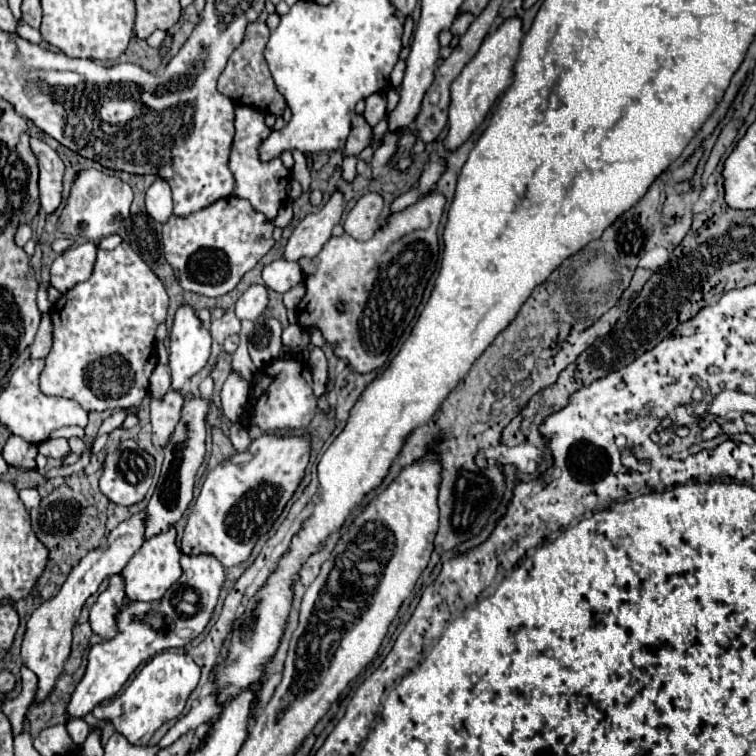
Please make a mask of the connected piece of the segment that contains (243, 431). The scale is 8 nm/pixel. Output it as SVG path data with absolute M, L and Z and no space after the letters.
M235 423L235 425L231 425L231 429L229 429L229 439L231 439L235 451L239 451L239 453L245 453L245 451L249 449L249 445L251 445L247 427L245 427L243 423Z

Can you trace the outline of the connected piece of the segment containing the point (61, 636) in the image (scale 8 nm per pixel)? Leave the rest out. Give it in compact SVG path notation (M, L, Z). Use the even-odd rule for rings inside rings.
M145 509L135 513L131 519L119 523L107 535L105 547L97 547L97 549L89 551L81 559L81 563L77 567L73 567L73 571L69 573L61 591L53 599L45 601L31 615L31 619L27 621L27 633L25 633L25 639L23 639L21 657L23 657L25 667L31 669L37 675L37 697L33 699L33 703L45 701L47 695L51 693L51 689L55 687L55 681L63 673L65 659L69 657L69 651L71 651L71 629L77 623L85 601L93 593L97 593L97 587L103 583L103 579L123 571L123 567L129 563L129 559L141 549L143 541L145 541Z

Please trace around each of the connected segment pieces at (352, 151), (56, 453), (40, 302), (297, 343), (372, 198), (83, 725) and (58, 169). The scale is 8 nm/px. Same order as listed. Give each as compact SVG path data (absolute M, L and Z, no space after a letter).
M355 115L353 117L353 127L345 145L343 155L359 155L365 147L379 147L381 139L373 139L373 129L367 125L367 121L363 119L363 115Z
M47 439L43 443L39 443L39 453L43 453L45 457L55 457L55 459L63 459L69 453L69 443L67 439Z
M49 282L39 285L39 293L37 293L37 307L39 307L41 313L49 313L49 309L51 309L51 301L49 301L49 297L47 297L47 289L49 289L49 285Z
M297 323L290 324L282 332L282 343L289 348L306 347L310 344L309 333Z
M377 193L363 195L357 201L357 205L349 211L349 215L343 223L345 233L359 239L359 241L367 241L379 229L381 209L383 209L381 195L377 195Z
M73 719L73 721L67 723L67 731L69 731L73 743L75 743L75 745L81 745L81 743L87 739L91 727L89 727L89 723L87 723L85 719Z
M33 137L31 139L31 149L39 161L39 199L41 199L41 209L51 215L59 209L61 199L63 199L63 173L65 165L61 157L41 139Z

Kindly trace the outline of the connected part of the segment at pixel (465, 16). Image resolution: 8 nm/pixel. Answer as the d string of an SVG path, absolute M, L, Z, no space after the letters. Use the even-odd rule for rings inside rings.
M461 13L455 21L453 21L453 25L451 25L451 33L453 35L457 35L457 37L461 37L465 31L467 31L467 27L473 23L473 15L471 13Z

